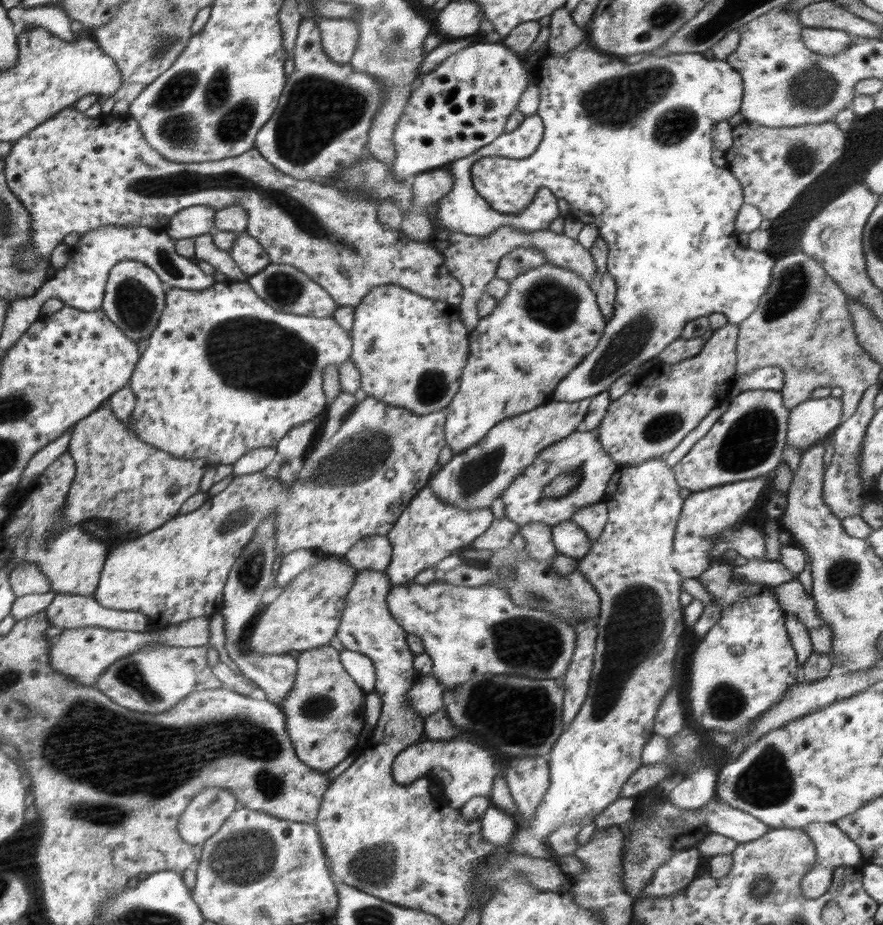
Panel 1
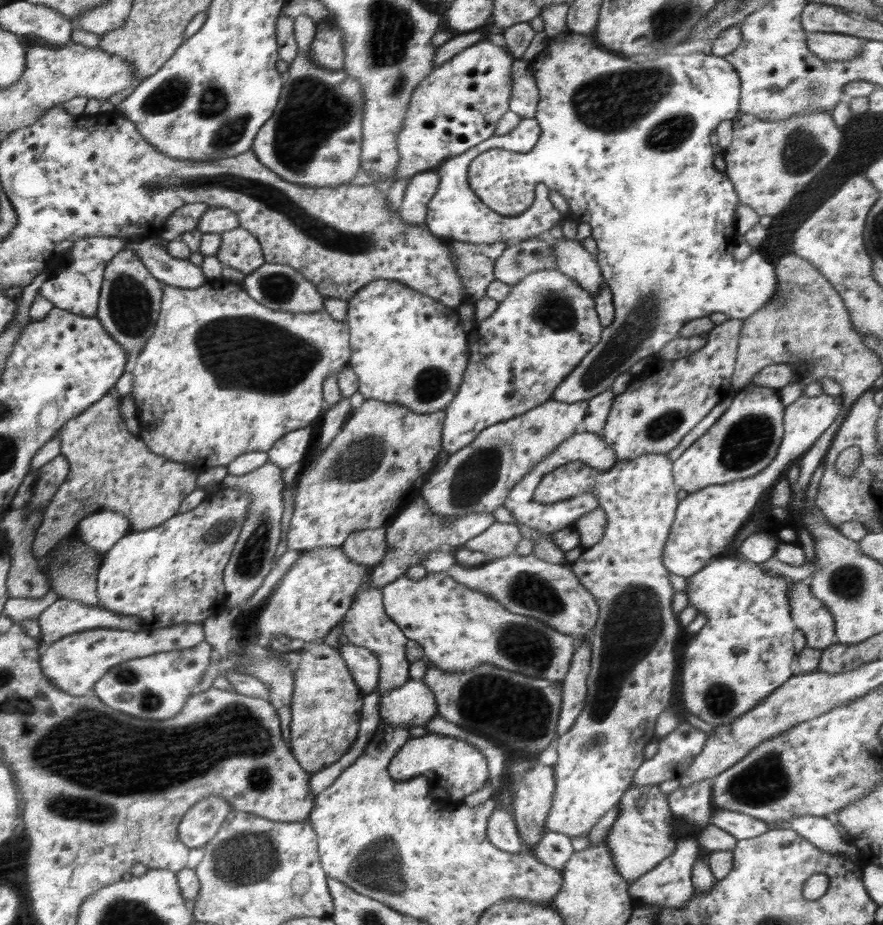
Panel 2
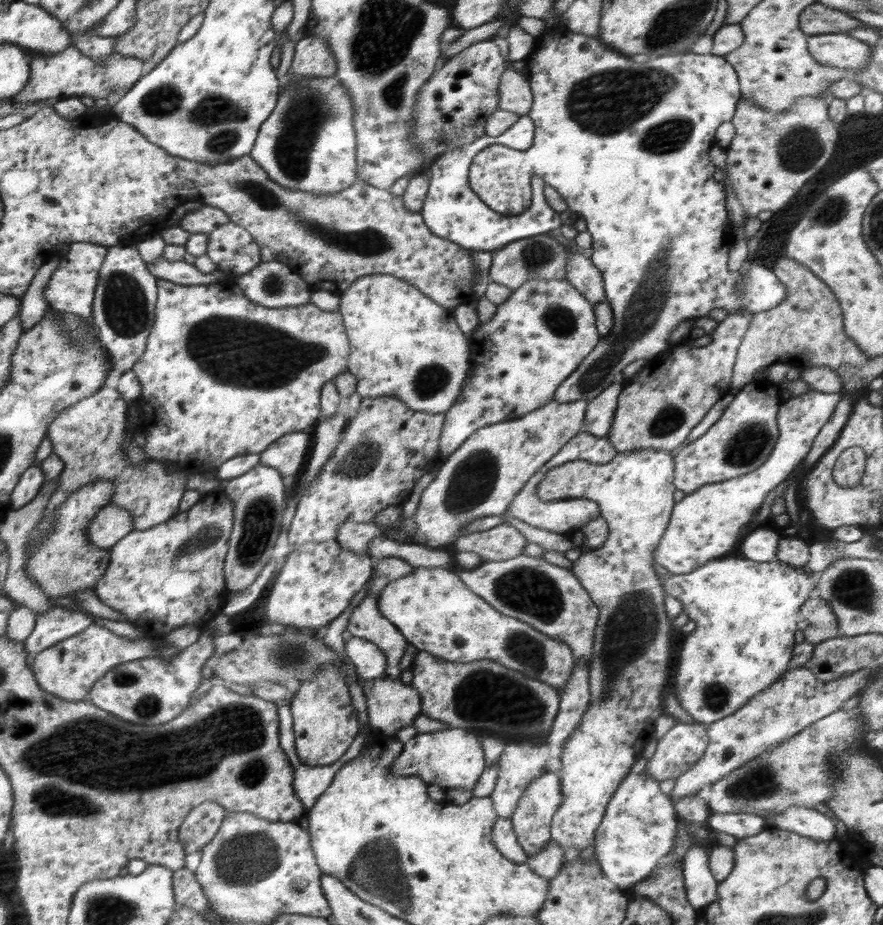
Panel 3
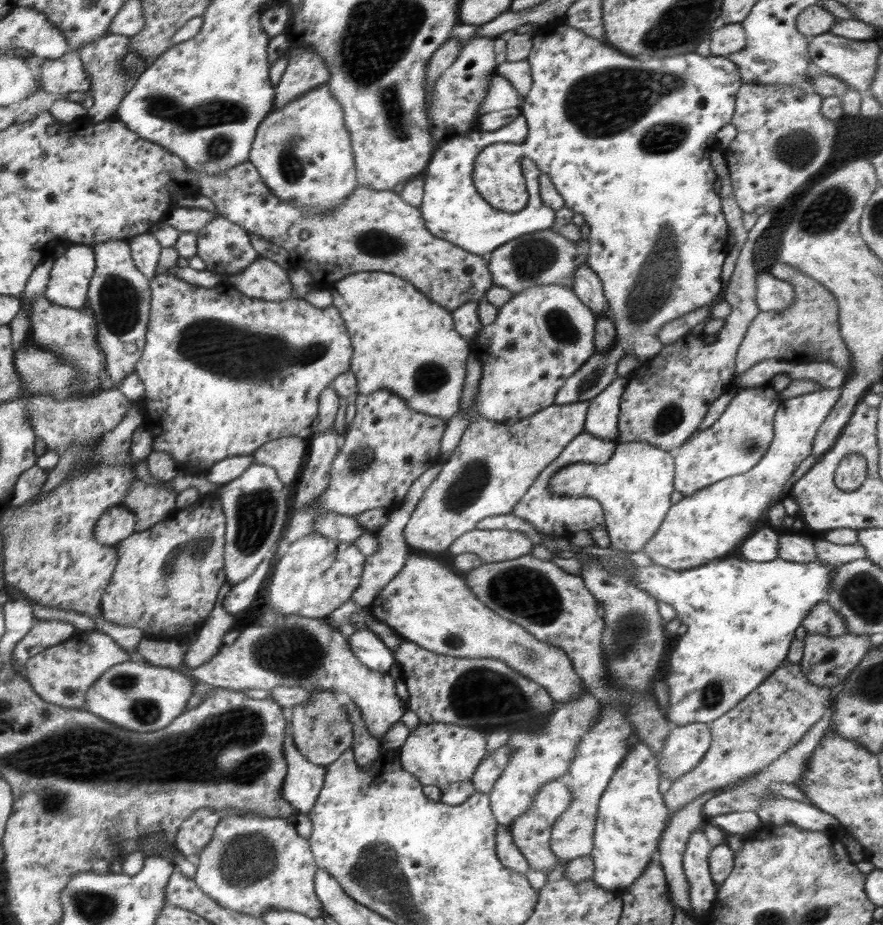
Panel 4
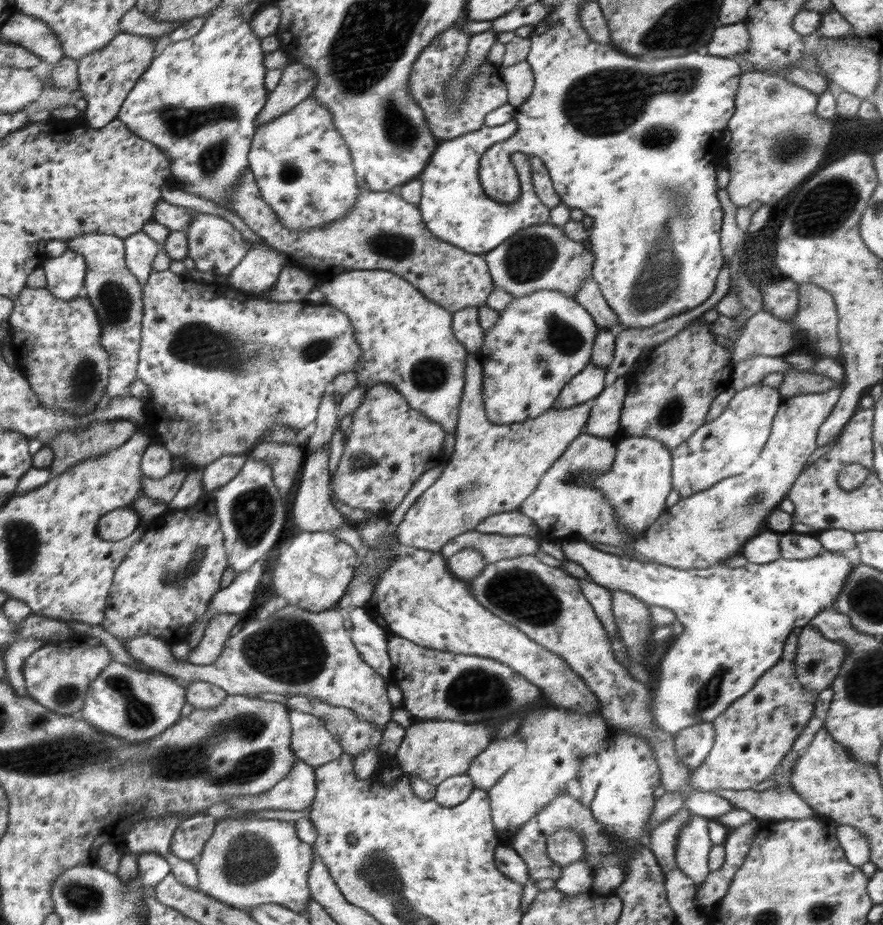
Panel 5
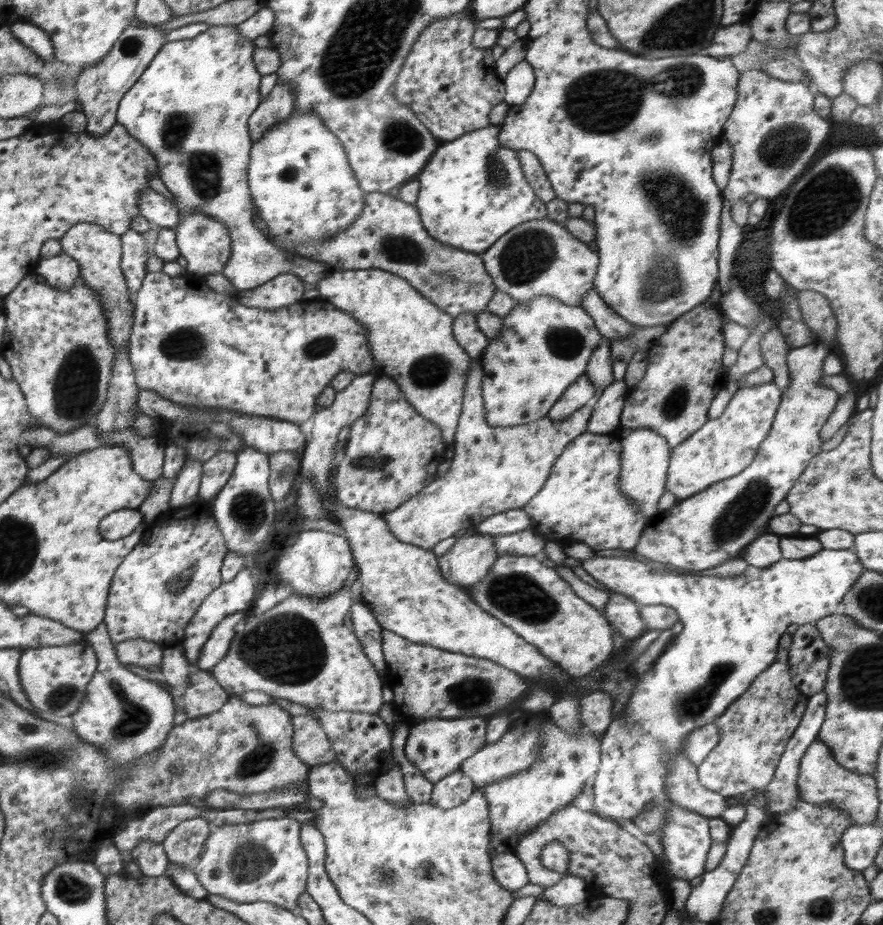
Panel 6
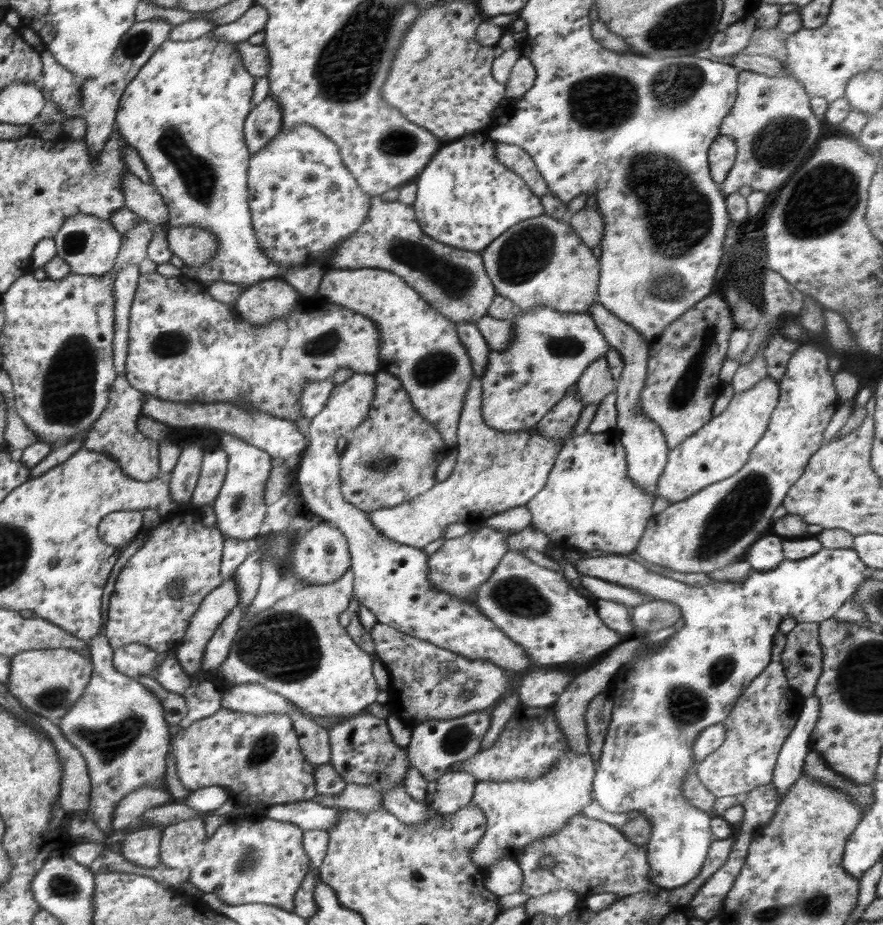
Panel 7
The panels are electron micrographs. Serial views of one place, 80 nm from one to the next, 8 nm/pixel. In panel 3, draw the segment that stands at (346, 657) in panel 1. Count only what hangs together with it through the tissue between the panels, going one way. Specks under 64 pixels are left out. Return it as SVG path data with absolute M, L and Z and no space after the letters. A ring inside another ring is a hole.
M352 637L345 641L345 652L355 664L362 682L382 677L387 669L386 655L370 639Z

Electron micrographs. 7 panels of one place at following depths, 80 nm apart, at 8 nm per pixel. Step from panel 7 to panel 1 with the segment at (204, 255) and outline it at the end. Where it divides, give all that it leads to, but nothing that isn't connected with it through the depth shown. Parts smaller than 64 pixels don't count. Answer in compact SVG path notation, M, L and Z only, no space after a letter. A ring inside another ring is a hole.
M246 231L237 234L233 245L227 251L236 266L250 277L272 263L264 247Z

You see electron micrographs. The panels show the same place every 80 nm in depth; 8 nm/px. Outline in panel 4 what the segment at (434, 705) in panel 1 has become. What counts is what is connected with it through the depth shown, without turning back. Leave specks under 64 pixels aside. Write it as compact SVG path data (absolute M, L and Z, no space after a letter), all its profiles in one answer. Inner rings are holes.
M300 616L279 617L272 624L247 624L240 627L240 635L223 649L206 665L191 670L191 678L213 687L232 691L260 689L270 691L279 687L302 688L308 692L320 689L332 689L334 693L344 694L360 708L362 720L368 732L374 737L382 738L388 729L400 720L404 711L409 709L407 703L400 701L396 694L395 674L370 670L353 655L349 642L344 639L340 630L330 624L327 618L300 618Z

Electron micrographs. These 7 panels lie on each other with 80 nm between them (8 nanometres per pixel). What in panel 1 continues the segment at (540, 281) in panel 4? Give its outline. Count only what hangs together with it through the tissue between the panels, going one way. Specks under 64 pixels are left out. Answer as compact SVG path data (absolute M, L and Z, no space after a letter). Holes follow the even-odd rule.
M518 247L505 254L498 263L495 276L512 282L517 276L546 263L543 252L532 247Z

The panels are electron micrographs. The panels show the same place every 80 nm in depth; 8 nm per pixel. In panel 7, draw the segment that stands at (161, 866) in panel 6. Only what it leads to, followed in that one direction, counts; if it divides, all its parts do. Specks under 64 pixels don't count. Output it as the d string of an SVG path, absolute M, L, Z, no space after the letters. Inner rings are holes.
M140 828L121 840L121 854L132 863L146 868L156 868L160 862L160 845L162 844L162 830L160 828Z

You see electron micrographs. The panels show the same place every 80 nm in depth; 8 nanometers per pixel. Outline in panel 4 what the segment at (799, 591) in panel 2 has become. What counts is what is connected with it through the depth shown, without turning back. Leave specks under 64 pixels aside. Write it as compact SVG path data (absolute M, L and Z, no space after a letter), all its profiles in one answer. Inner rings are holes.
M819 602L808 617L802 620L800 624L808 633L821 634L827 637L844 636L849 633L848 628L844 626L844 618L827 602Z

